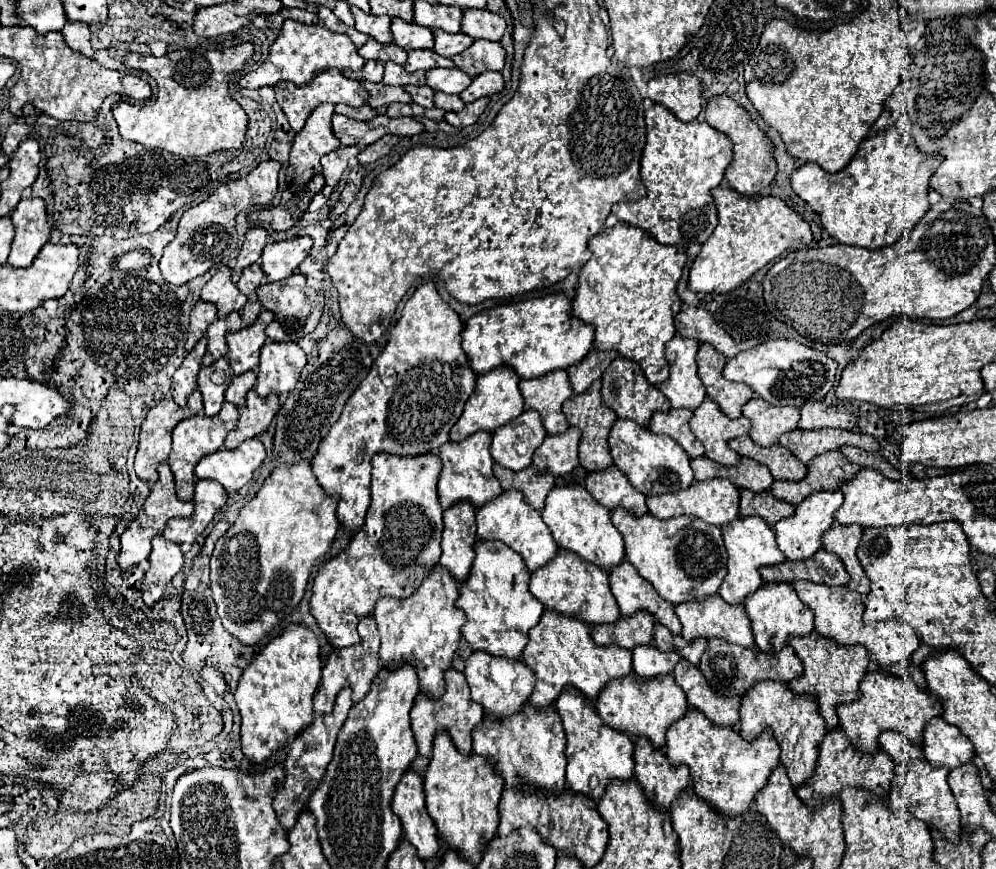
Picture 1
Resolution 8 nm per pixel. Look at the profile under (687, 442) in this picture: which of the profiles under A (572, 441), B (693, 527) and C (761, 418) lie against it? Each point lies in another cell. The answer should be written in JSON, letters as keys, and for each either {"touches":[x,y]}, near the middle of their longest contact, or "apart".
{"A":"apart","B":"apart","C":"apart"}

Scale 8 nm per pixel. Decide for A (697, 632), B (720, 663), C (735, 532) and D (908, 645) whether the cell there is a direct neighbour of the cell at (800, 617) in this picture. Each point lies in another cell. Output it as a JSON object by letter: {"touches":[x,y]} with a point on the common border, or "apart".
{"A":{"touches":[749,625]},"B":{"touches":[770,653]},"C":{"touches":[753,592]},"D":{"touches":[804,604]}}

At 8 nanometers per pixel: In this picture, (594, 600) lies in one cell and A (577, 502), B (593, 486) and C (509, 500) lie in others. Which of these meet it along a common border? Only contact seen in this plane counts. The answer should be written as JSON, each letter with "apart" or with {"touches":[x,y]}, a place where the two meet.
{"A":{"touches":[584,560]},"B":"apart","C":{"touches":[546,565]}}

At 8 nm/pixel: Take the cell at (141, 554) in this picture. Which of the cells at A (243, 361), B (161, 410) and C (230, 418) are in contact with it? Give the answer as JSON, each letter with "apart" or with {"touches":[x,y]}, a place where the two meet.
{"A":"apart","B":{"touches":[158,472]},"C":{"touches":[174,485]}}

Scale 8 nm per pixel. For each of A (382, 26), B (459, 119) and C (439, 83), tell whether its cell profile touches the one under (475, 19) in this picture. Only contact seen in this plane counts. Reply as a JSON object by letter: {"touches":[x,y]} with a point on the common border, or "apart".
{"A":"apart","B":"apart","C":"apart"}

